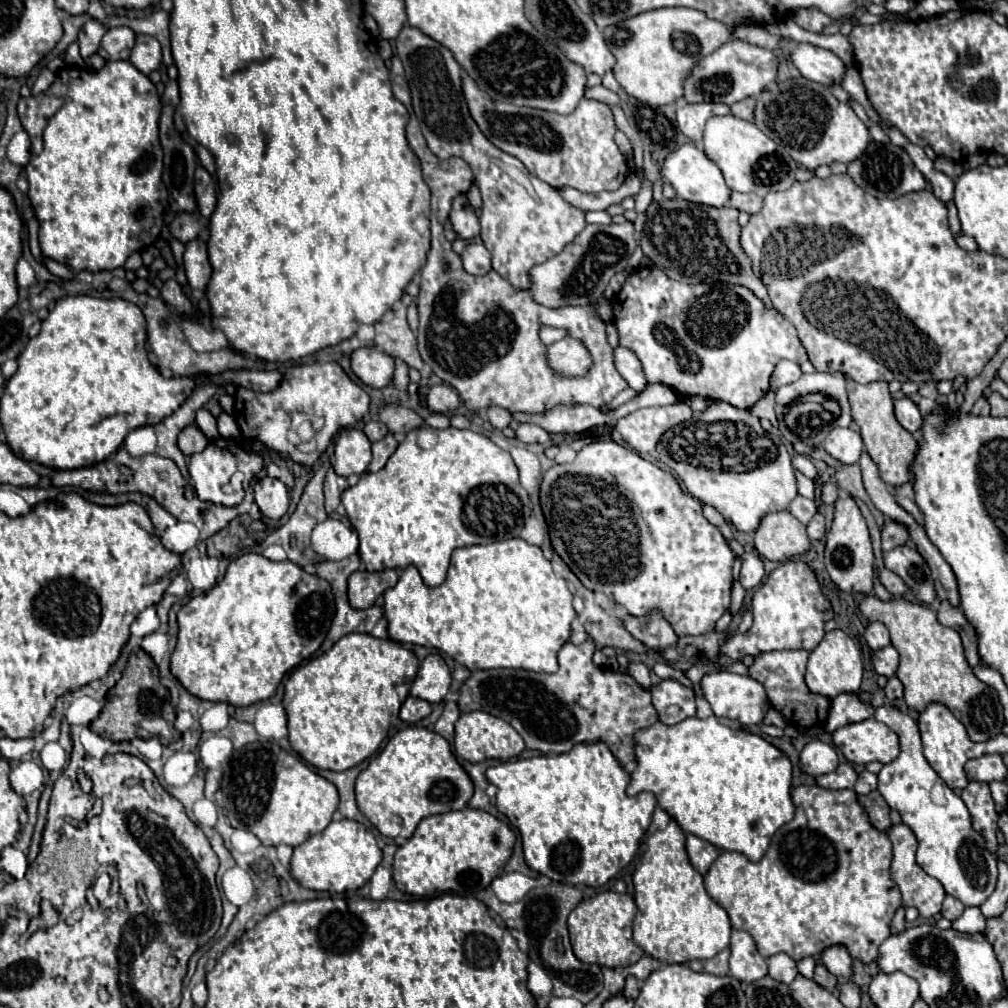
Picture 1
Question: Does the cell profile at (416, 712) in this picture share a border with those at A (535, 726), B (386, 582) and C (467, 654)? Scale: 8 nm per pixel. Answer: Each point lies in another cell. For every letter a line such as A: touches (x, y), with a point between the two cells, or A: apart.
A: apart
B: apart
C: apart

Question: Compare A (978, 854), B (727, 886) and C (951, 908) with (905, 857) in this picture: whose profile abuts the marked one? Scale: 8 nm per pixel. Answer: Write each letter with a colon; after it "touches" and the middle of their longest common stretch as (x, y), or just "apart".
A: touches (916, 859)
B: touches (890, 867)
C: touches (942, 902)

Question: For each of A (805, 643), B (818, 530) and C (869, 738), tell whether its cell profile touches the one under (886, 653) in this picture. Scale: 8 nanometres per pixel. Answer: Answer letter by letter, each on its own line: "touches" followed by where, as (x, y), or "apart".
A: apart
B: apart
C: apart

